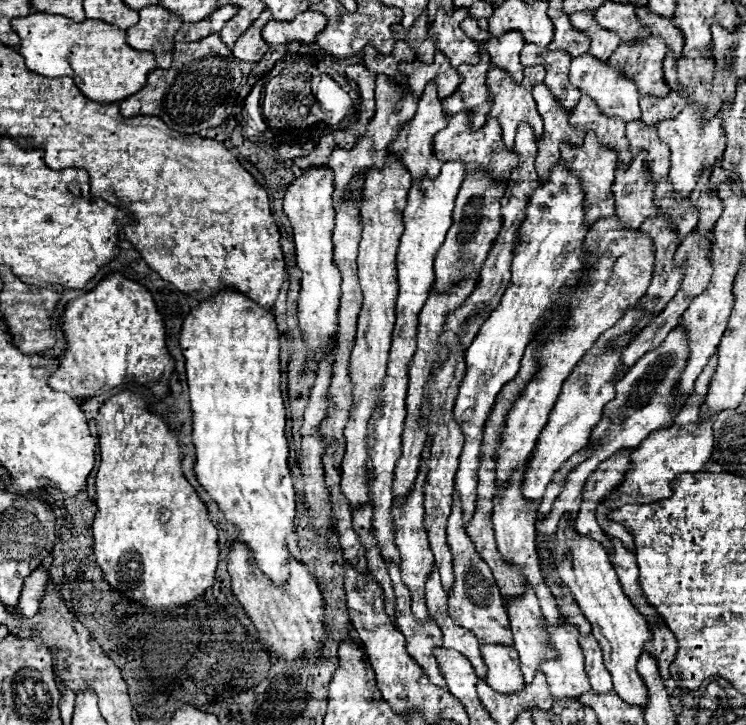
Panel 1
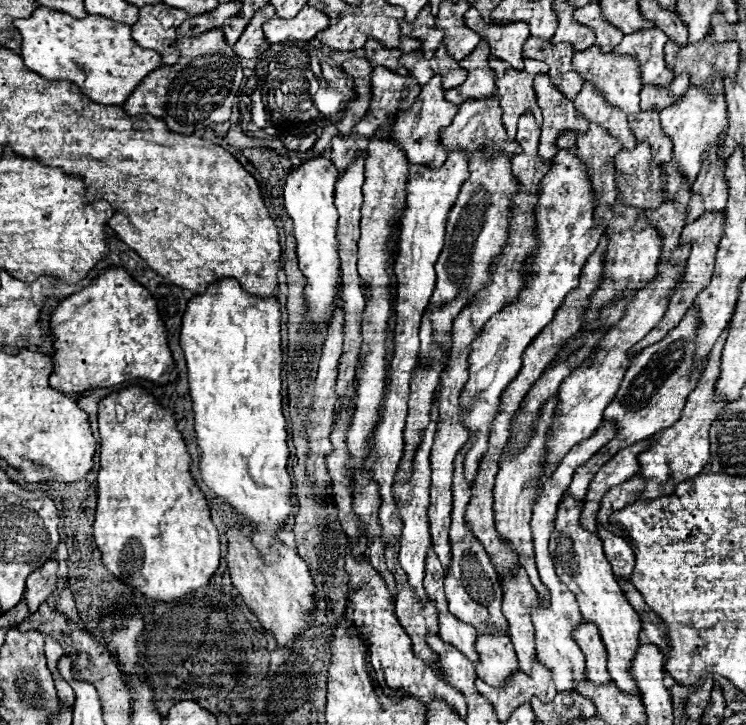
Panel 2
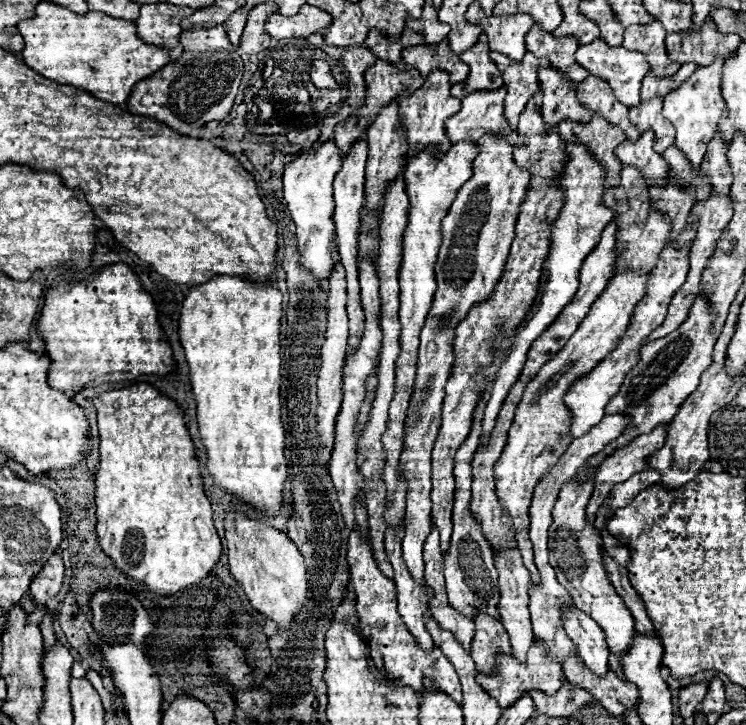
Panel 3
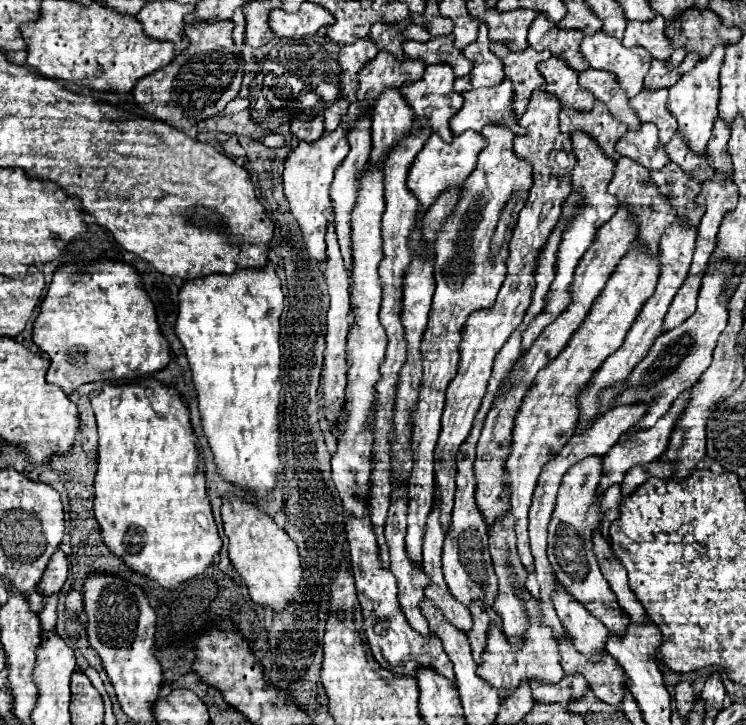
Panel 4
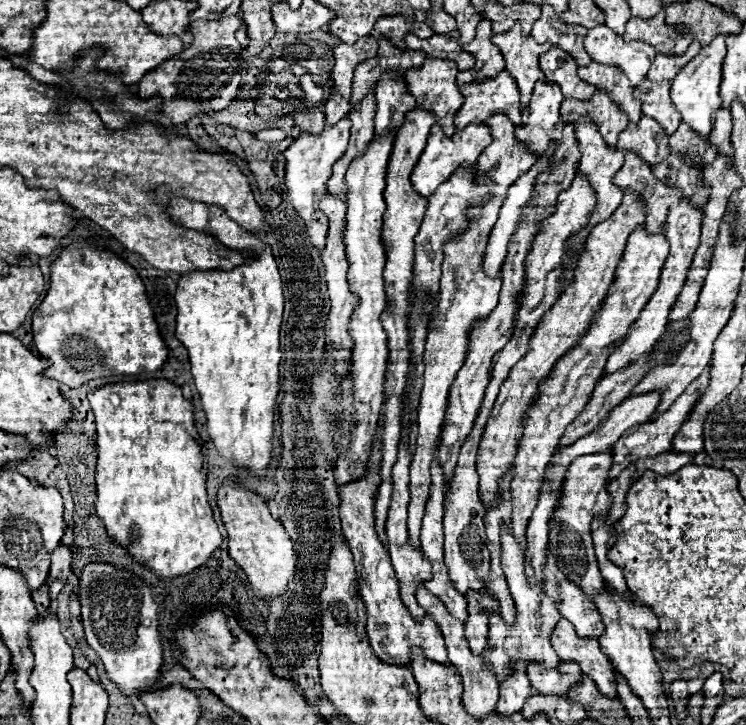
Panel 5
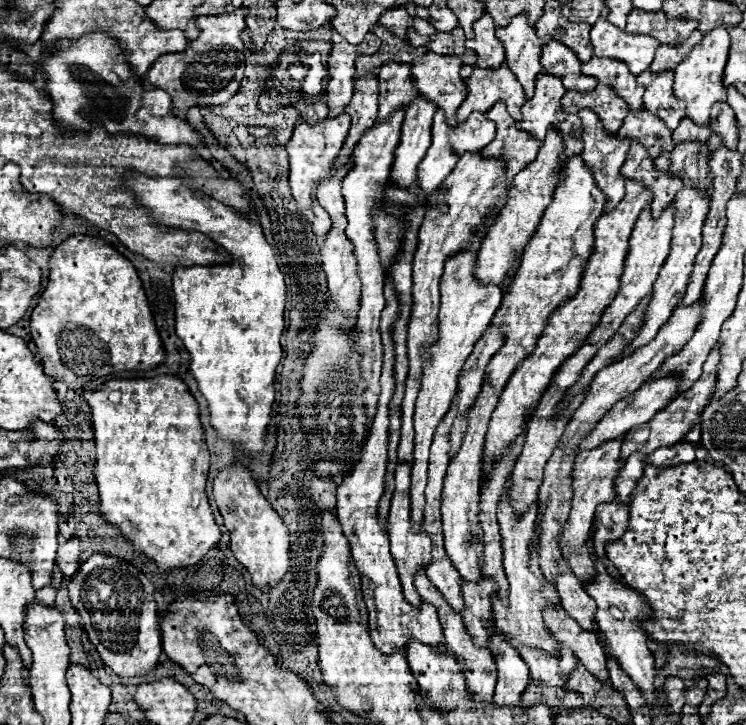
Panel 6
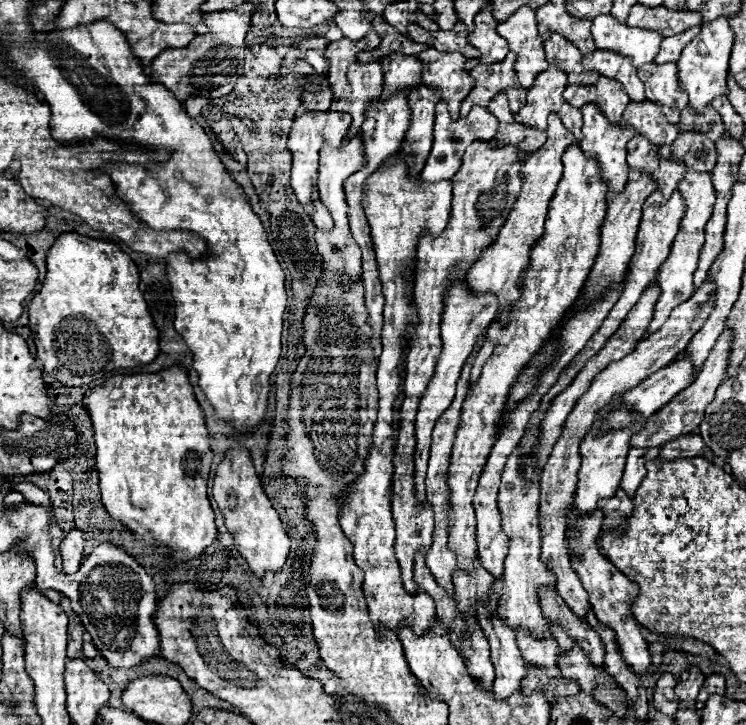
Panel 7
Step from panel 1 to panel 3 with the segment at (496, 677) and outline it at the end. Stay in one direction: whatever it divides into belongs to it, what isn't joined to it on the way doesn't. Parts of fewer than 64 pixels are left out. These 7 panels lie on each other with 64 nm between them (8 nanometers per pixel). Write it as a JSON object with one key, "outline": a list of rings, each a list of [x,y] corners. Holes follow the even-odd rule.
{"outline":[[[476,610],[474,622],[476,622],[476,632],[472,638],[472,658],[480,672],[492,672],[494,668],[492,656],[496,656],[496,650],[504,650],[506,654],[512,652],[508,634],[500,624],[500,620],[494,620],[484,612]]]}

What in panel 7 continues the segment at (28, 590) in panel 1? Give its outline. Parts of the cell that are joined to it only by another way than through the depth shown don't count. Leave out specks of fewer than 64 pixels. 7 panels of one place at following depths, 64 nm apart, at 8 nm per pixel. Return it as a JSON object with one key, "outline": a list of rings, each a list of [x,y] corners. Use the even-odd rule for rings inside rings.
{"outline":[[[72,528],[62,544],[60,544],[60,554],[62,554],[62,572],[64,574],[74,574],[78,568],[80,568],[80,562],[82,562],[82,548],[84,548],[84,536],[82,536],[82,530],[78,528]]]}

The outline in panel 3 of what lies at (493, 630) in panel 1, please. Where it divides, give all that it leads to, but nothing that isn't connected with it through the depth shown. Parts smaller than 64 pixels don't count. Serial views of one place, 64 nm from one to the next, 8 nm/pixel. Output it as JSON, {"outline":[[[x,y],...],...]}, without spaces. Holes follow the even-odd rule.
{"outline":[[[484,394],[480,404],[476,406],[474,420],[472,420],[472,430],[470,430],[466,442],[458,448],[458,452],[454,456],[454,478],[456,478],[454,512],[452,512],[454,532],[452,532],[450,546],[444,554],[444,578],[446,578],[448,600],[452,602],[454,608],[462,610],[468,616],[474,616],[474,610],[480,608],[482,612],[498,618],[496,604],[500,600],[500,590],[498,590],[498,572],[494,568],[494,554],[492,554],[492,548],[490,548],[488,540],[482,534],[482,526],[478,524],[478,520],[470,512],[470,496],[472,496],[472,492],[470,492],[470,486],[472,486],[470,464],[472,464],[474,452],[478,448],[478,438],[480,438],[480,432],[482,432],[480,422],[482,422],[482,412],[484,412],[486,400],[488,400],[488,394]]]}

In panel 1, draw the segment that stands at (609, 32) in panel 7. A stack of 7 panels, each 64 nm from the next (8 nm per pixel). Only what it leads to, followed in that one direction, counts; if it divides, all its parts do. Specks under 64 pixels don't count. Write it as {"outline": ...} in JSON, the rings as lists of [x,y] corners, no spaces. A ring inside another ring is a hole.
{"outline":[[[582,54],[580,58],[572,60],[570,82],[574,86],[578,86],[582,94],[588,94],[590,98],[594,98],[604,114],[620,116],[624,122],[632,122],[632,120],[640,118],[638,86],[632,82],[632,78],[628,78],[626,74],[622,74],[620,70],[610,66],[606,60],[598,60],[592,54]]]}

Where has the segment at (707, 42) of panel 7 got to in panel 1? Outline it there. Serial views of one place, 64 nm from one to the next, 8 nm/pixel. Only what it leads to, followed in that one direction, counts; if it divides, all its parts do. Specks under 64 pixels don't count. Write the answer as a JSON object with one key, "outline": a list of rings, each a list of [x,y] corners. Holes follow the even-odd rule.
{"outline":[[[690,102],[684,106],[682,112],[678,112],[674,118],[666,118],[658,124],[658,134],[662,142],[670,146],[672,152],[672,166],[670,166],[670,182],[674,184],[676,196],[690,196],[694,190],[700,174],[704,168],[714,166],[716,160],[724,154],[724,128],[722,128],[722,114],[714,114],[708,122],[702,122],[702,106],[696,102]]]}

